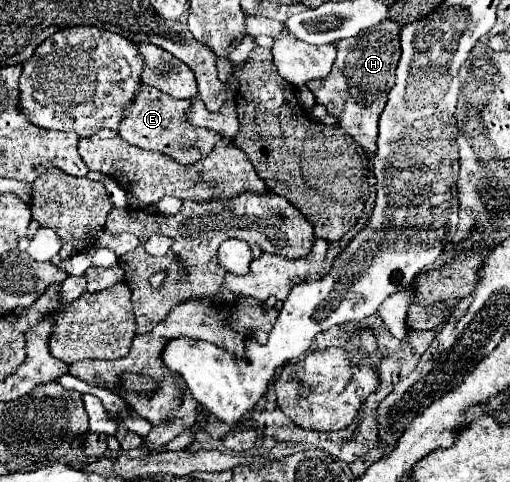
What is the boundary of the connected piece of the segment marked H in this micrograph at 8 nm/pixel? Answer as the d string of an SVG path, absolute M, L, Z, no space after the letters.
M384 19L378 25L366 29L354 39L338 43L338 57L328 77L322 81L308 81L308 89L314 93L318 105L324 105L328 115L340 117L340 127L350 133L364 149L376 149L378 117L386 105L388 91L394 87L394 71L400 59L400 25L392 19Z

